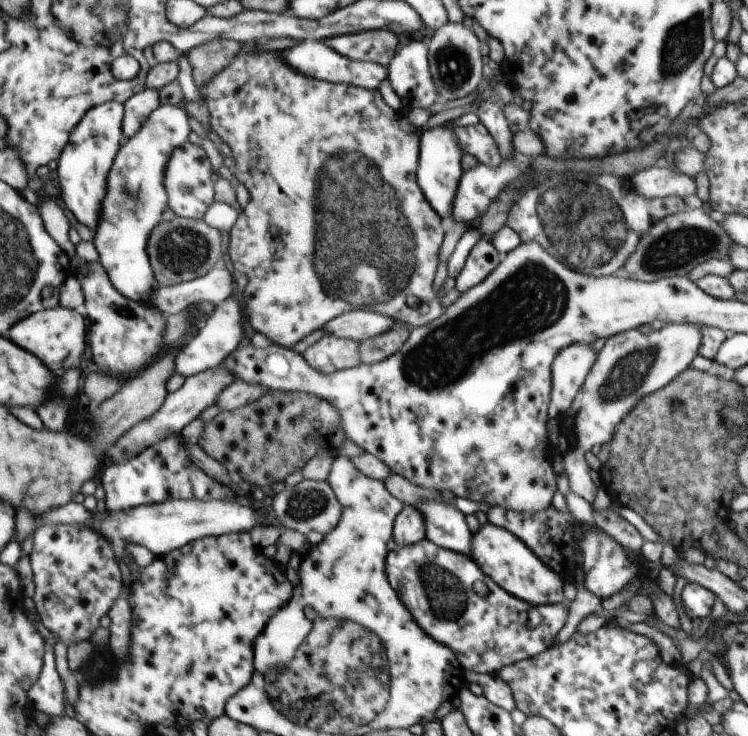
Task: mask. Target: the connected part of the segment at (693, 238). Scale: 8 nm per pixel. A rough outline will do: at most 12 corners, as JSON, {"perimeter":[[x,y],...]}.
{"perimeter":[[703,209],[654,222],[623,263],[629,279],[682,277],[723,259],[730,236]]}

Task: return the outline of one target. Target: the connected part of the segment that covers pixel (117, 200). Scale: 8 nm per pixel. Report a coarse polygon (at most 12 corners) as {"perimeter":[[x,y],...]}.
{"perimeter":[[161,105],[127,138],[93,238],[116,289],[156,308],[147,254],[170,196],[166,166],[191,136]]}

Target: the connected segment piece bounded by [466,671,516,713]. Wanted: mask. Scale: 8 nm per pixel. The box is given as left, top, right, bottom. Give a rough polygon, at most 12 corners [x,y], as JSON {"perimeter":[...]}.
{"perimeter":[[467,671],[468,684],[481,686],[491,704],[508,713],[516,708],[511,689],[501,677]]}

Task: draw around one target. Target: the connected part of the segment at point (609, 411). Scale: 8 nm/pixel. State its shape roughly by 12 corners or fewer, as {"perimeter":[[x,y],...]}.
{"perimeter":[[700,326],[606,338],[559,417],[568,488],[591,505],[585,452],[690,367]]}

